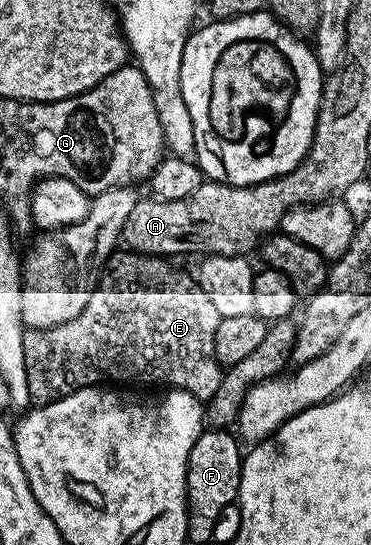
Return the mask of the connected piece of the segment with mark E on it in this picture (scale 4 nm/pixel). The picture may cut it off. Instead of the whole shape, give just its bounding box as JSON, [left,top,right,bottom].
[23,252,225,403]

